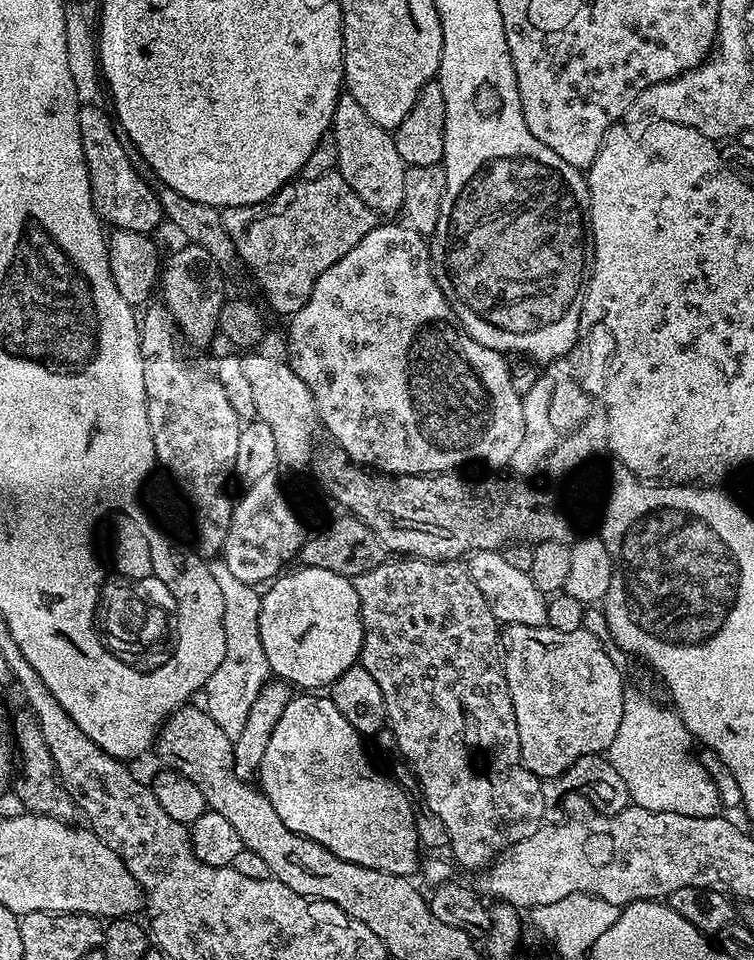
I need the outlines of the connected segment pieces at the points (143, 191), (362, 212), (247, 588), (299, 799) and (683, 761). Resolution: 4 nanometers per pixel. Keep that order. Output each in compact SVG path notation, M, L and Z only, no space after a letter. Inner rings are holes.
M92 112L83 117L80 122L80 137L84 139L84 158L88 161L88 177L92 183L92 198L97 205L104 204L107 200L112 200L117 196L116 204L126 211L132 212L136 208L137 225L148 223L152 224L156 219L161 219L162 209L160 202L156 198L155 191L151 187L147 188L145 181L138 178L138 174L132 169L132 164L128 160L128 153L125 145L120 145L122 141L121 133L118 131L117 125L111 119L107 120L100 112ZM132 188L132 200L127 200L128 191Z
M339 171L327 172L322 178L305 180L293 179L275 192L269 200L263 200L260 204L247 204L237 208L225 208L222 215L224 226L230 238L237 257L244 259L246 267L252 271L254 279L260 283L268 304L276 312L281 312L284 318L291 317L310 298L314 290L314 282L338 262L338 258L346 258L366 234L375 228L378 223L377 213L350 190L346 178L340 176Z
M221 556L211 557L207 563L224 601L221 626L224 628L226 650L218 668L204 683L204 695L207 696L204 708L214 718L214 722L222 727L226 736L235 742L246 728L250 708L271 675L261 640L261 593L257 587L235 577Z
M293 695L266 747L258 771L259 787L270 806L278 810L278 818L282 818L290 830L326 846L326 850L338 854L338 858L346 858L346 862L354 862L370 870L382 870L386 874L415 877L421 860L416 853L418 841L414 804L408 801L407 794L390 777L383 776L372 765L363 743L360 731L342 718L342 710L338 710L327 695Z
M629 691L624 697L624 713L618 722L618 734L614 734L608 743L606 759L614 766L614 770L618 770L618 774L622 774L631 803L635 807L687 816L715 816L721 811L720 792L711 774L692 757L687 743L689 741L686 739L684 723L675 711L655 704L650 697L640 692Z

